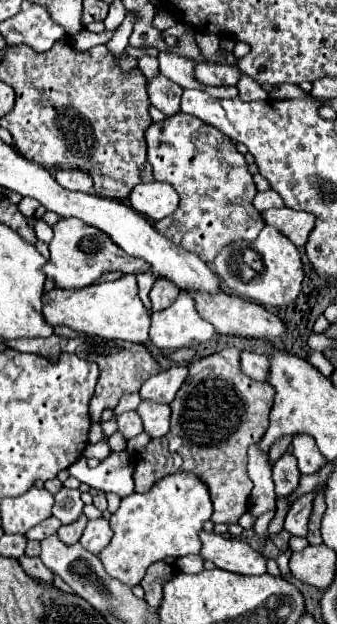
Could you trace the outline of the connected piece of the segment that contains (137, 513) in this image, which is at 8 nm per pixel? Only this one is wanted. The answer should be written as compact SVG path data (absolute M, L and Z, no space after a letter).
M171 474L165 480L159 480L149 492L137 494L121 500L119 510L109 518L113 538L111 542L97 554L103 562L107 574L127 584L129 588L137 586L145 570L159 560L169 556L181 558L187 554L199 554L201 540L199 532L203 530L203 522L211 518L211 498L207 488L193 474Z

